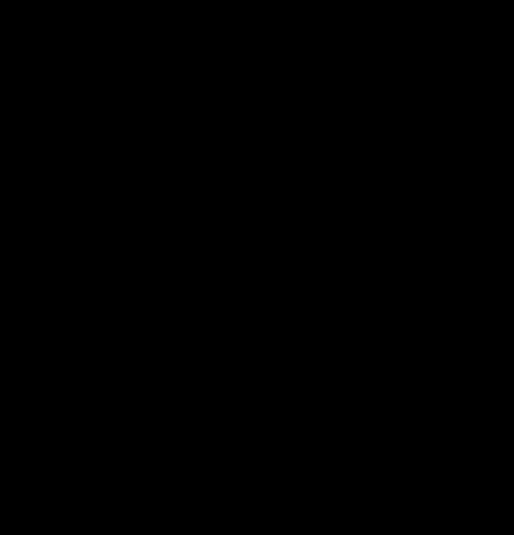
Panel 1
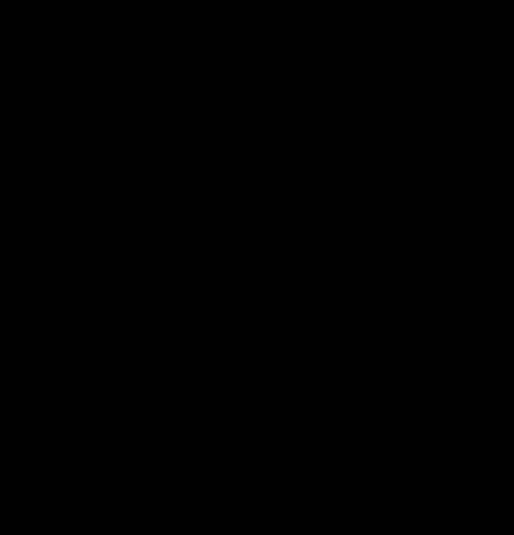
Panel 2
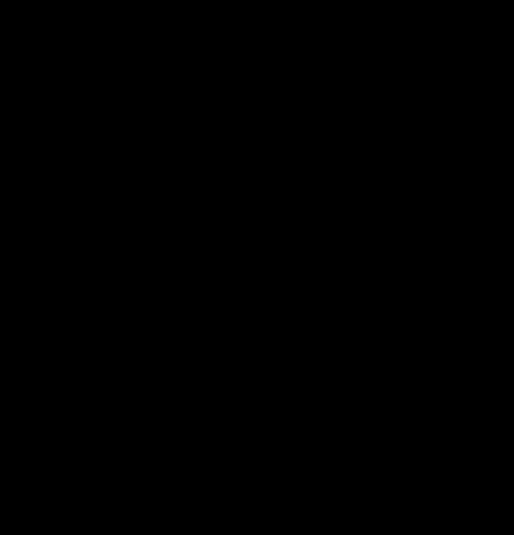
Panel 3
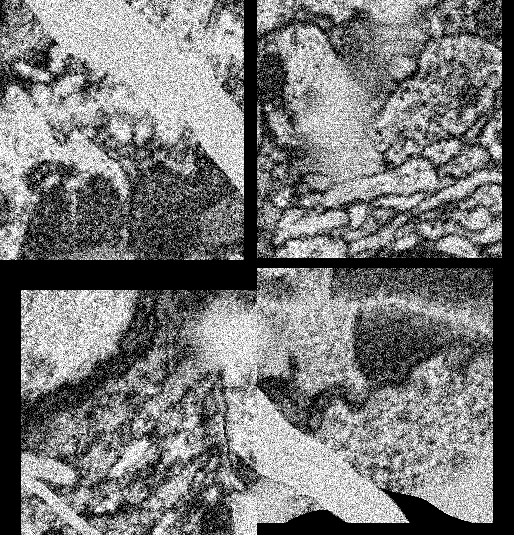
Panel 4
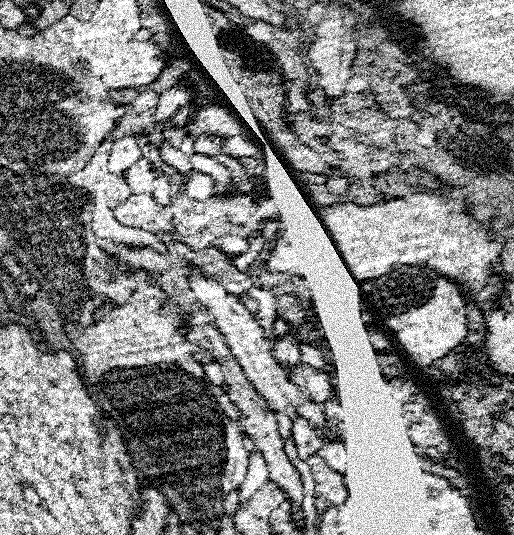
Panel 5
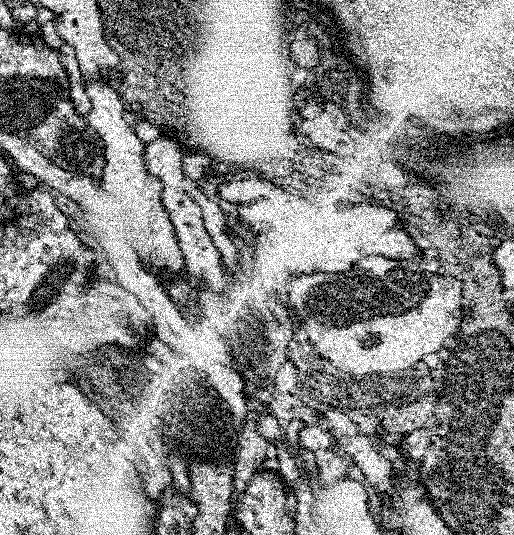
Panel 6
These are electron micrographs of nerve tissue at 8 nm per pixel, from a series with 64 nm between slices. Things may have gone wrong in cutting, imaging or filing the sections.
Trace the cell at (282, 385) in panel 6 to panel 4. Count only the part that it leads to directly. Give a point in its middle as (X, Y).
(319, 182)

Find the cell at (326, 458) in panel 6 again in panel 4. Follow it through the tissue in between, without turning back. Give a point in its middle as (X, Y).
(476, 157)

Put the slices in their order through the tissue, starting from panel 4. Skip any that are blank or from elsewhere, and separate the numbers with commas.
4, 5, 6

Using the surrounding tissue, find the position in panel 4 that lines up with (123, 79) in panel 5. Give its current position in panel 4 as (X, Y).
(49, 137)

